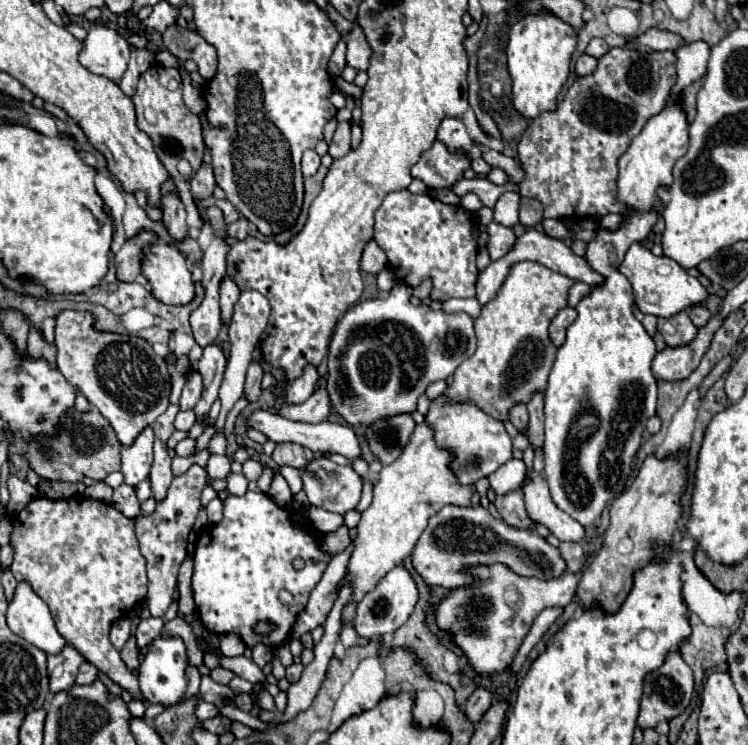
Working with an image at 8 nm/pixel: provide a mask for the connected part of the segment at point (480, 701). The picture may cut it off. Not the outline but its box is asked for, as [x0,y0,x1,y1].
[463,687,493,723]

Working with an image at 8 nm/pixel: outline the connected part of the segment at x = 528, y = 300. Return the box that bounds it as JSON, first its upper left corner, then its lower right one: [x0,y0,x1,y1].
[447,261,573,421]

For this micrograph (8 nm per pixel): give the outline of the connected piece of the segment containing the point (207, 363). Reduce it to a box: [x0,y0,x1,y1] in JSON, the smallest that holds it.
[195,343,227,421]

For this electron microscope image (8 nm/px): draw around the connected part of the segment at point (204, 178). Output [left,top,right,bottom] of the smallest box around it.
[189,165,215,201]

